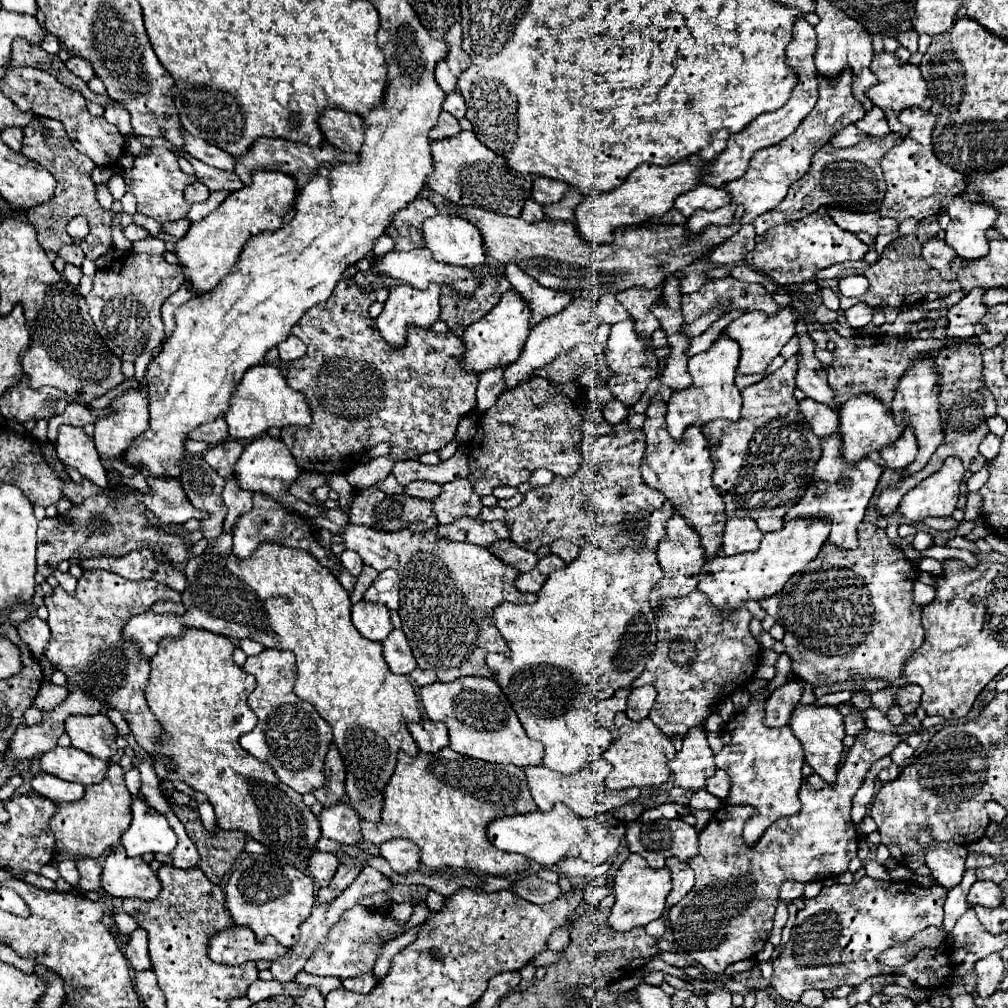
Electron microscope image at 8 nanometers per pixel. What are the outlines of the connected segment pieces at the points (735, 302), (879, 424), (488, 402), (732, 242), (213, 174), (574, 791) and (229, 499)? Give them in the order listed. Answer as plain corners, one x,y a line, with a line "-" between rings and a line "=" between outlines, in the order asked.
732,277
716,279
704,283
696,293
684,295
682,313
684,321
692,323
694,319
708,313
712,307
730,301
730,309
746,309
746,311
764,311
776,313
778,305
772,295
758,283
742,283
=
864,393
856,399
850,399
848,403
844,403
840,407
840,427
842,427
842,439
844,439
844,443
842,443
844,461
854,463
854,461
866,457
870,451
880,451
882,447
892,445
902,435
906,425
908,425
906,417
900,423
896,423
896,419
882,405
882,401
878,401
870,393
=
500,367
500,369
488,369
486,373
480,375
480,383
478,383
478,391
476,391
476,397
478,397
476,409
480,413
486,413
496,403
496,399
506,391
502,373
504,373
504,369
=
750,225
742,227
738,233
735,233
728,241
724,241
722,245
718,245
712,255
708,257
714,265
734,265
740,263
744,259
744,255
748,251
754,249
754,231
750,229
=
181,149
180,152
173,151
178,157
184,157
194,167
196,180
204,183
211,192
219,191
223,187
231,186
231,182
225,179
232,179
235,191
243,188
243,183
238,175
232,172
224,171
212,166
206,165
202,161
192,157
190,154
=
598,759
598,761
590,763
588,767
580,769
578,773
572,773
572,775
562,775
558,771
552,771
552,769
544,767
544,765
526,767
524,773
528,777
530,793
532,793
532,797
534,797
540,811
550,811
556,803
564,803
566,807
570,807
580,817
594,817
594,815
606,813
614,807
626,805
626,803
634,801
640,795
638,787
630,787
628,791
610,791
610,789
606,789
606,785
604,785
604,777
608,775
608,761
606,759
=
230,477
226,479
226,487
224,487
224,503
228,507
228,513
226,513
226,519
224,519
224,531
234,531
234,525
238,521
240,515
248,513
248,509
252,509
252,493
248,491
242,491
236,481

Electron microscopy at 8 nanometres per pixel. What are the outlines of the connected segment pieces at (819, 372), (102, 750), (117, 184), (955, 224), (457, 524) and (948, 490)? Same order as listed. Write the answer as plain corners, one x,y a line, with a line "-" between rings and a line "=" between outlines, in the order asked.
802,329
798,333
800,337
800,367
798,367
798,373
796,373
796,387
810,399
818,401
818,403
824,403
832,409
838,409
838,405
834,405
834,393
828,385
828,379
826,379
826,373
822,369
822,363
816,359
814,355
814,341
810,339
810,335
=
104,713
68,717
66,733
72,739
72,747
86,751
98,759
108,761
118,751
116,747
118,729
=
116,171
116,173
110,177
110,181
108,181
106,185
108,185
108,189
110,189
110,193
112,193
114,199
122,199
122,195
126,193
126,185
124,185
122,171
=
956,195
952,205
948,205
950,225
946,227
944,241
956,251
958,259
974,261
988,253
986,231
998,217
992,205
970,203
=
460,517
450,525
438,523
436,535
440,539
466,541
466,543
474,543
480,547
488,547
490,543
498,539
510,537
510,531
506,525
500,525
500,521
488,523
488,521
480,521
478,517
=
954,457
946,459
940,471
926,477
902,497
898,511
910,523
918,523
926,517
950,517
956,509
962,475
962,463

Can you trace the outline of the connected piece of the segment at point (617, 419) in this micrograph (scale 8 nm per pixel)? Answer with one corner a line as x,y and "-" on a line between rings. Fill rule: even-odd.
610,399
604,407
602,407
602,413
604,413
604,419
612,425
618,425
622,423
626,417
628,417
628,407
624,403
620,403
618,399

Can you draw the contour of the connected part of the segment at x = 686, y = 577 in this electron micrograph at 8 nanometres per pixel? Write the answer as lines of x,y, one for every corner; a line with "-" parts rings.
674,511
674,515
668,519
666,535
658,543
658,561
660,561
660,567
664,571
664,577
656,583
656,589
650,595
654,611
656,611
656,601
666,599
666,597
684,597
696,589
696,577
698,577
702,565
706,563
704,557
706,557
706,553
700,545
698,533
684,521
684,517
680,517
680,513

